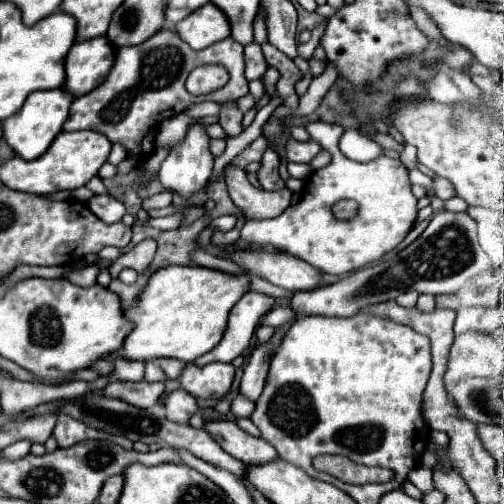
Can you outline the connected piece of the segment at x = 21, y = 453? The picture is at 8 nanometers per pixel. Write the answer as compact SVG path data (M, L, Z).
M21 439L17 443L13 443L9 449L3 449L1 457L7 457L7 459L17 459L17 457L25 457L31 449L33 441L27 441L27 439Z

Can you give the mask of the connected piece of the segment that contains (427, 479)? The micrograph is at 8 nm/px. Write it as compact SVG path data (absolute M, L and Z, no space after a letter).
M415 467L407 473L407 481L411 481L423 493L431 491L433 489L433 471L425 469L425 467Z

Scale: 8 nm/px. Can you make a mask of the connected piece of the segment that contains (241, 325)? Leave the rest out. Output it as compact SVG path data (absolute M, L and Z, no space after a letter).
M257 291L245 293L239 299L239 303L231 309L229 325L221 343L215 349L211 349L207 355L199 357L195 365L205 365L213 361L231 363L235 357L243 355L251 347L251 339L259 319L271 309L271 305L273 305L273 297L269 295Z

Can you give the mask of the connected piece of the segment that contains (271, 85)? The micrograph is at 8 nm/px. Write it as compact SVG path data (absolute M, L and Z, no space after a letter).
M267 69L267 73L265 73L265 77L263 77L263 83L267 85L267 95L275 95L277 93L277 89L275 89L275 85L277 85L277 79L279 79L279 73L275 71L275 69Z

